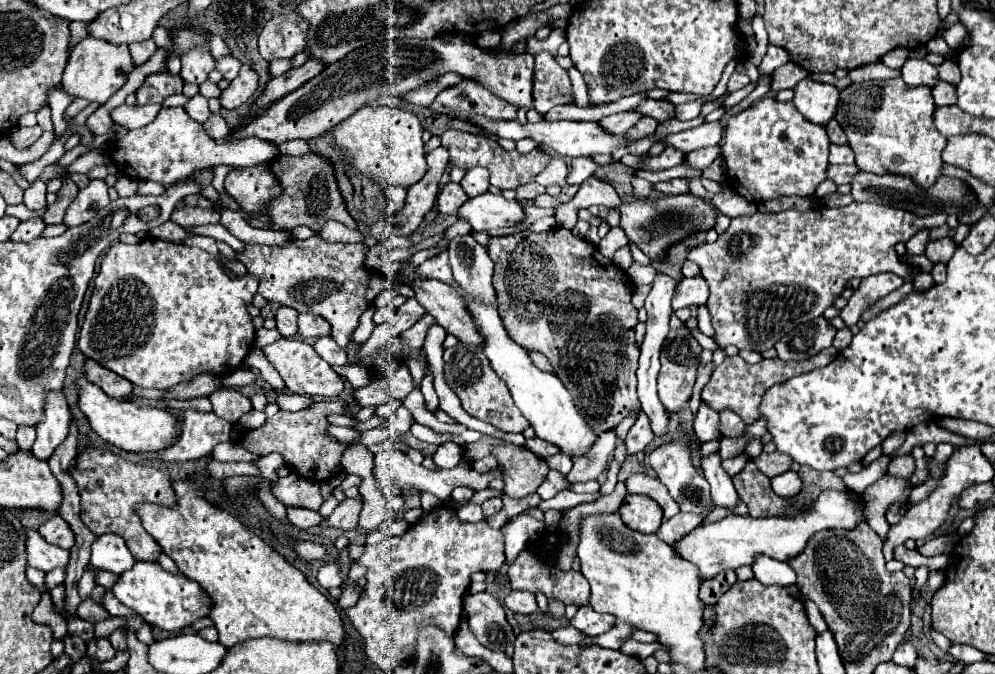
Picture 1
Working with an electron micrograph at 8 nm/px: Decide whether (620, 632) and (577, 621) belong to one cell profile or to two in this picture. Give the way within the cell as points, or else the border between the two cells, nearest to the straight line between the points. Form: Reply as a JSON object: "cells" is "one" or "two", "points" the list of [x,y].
{"cells":"two","points":[[586,636],[595,636],[601,633],[606,633],[606,630],[609,630],[610,626],[613,626],[616,620]]}

